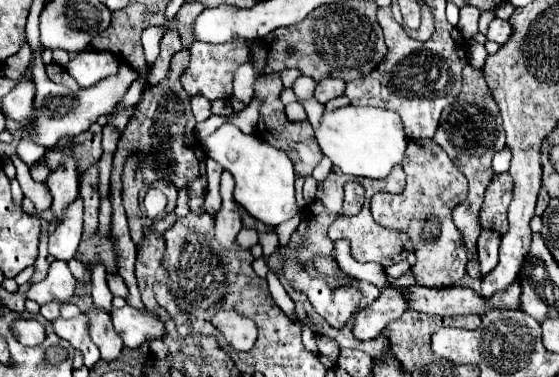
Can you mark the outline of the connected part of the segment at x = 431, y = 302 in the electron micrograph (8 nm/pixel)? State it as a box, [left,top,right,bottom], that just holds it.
[398,285,520,317]

